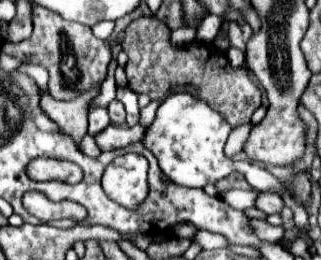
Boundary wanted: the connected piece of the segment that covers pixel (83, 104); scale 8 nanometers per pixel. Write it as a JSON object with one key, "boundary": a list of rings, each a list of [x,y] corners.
{"boundary":[[[101,86],[91,88],[89,92],[81,92],[81,96],[75,96],[73,100],[59,102],[51,94],[41,92],[41,108],[43,112],[59,124],[63,132],[73,136],[73,140],[81,142],[81,138],[87,134],[87,106],[93,98],[97,98],[101,92]]]}

